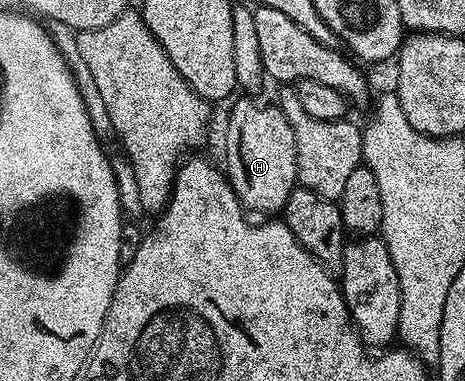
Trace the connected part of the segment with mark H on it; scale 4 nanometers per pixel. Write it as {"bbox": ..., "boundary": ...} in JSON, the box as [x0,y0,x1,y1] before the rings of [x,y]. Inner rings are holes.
{"bbox":[224,96,298,216],"boundary":[[[242,96],[242,99],[230,110],[230,119],[226,122],[226,166],[224,173],[233,188],[239,203],[247,211],[255,210],[262,216],[274,216],[285,211],[286,201],[298,182],[298,157],[296,156],[296,140],[288,120],[277,105],[261,106],[253,102],[253,97]]]}

